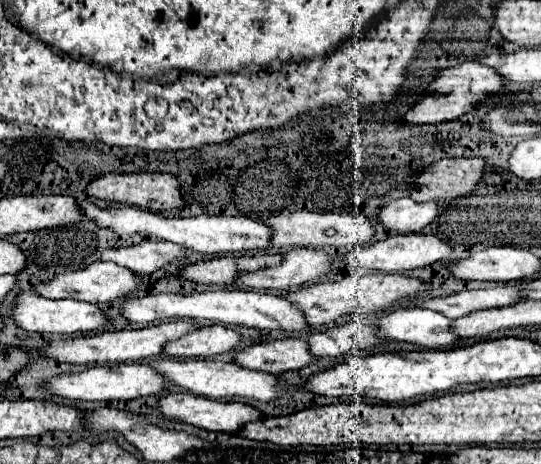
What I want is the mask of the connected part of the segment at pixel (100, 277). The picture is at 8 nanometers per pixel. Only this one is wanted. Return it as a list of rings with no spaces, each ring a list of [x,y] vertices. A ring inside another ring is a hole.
[[[93,262],[91,266],[87,266],[85,270],[77,270],[77,272],[65,272],[65,274],[59,274],[47,282],[39,282],[35,286],[35,292],[39,296],[45,296],[45,298],[51,298],[51,300],[61,300],[61,298],[75,298],[75,300],[83,300],[83,302],[89,302],[89,304],[101,304],[101,302],[111,302],[115,298],[121,298],[121,296],[127,296],[131,290],[137,290],[139,288],[139,278],[127,270],[127,268],[121,268],[113,262]]]

